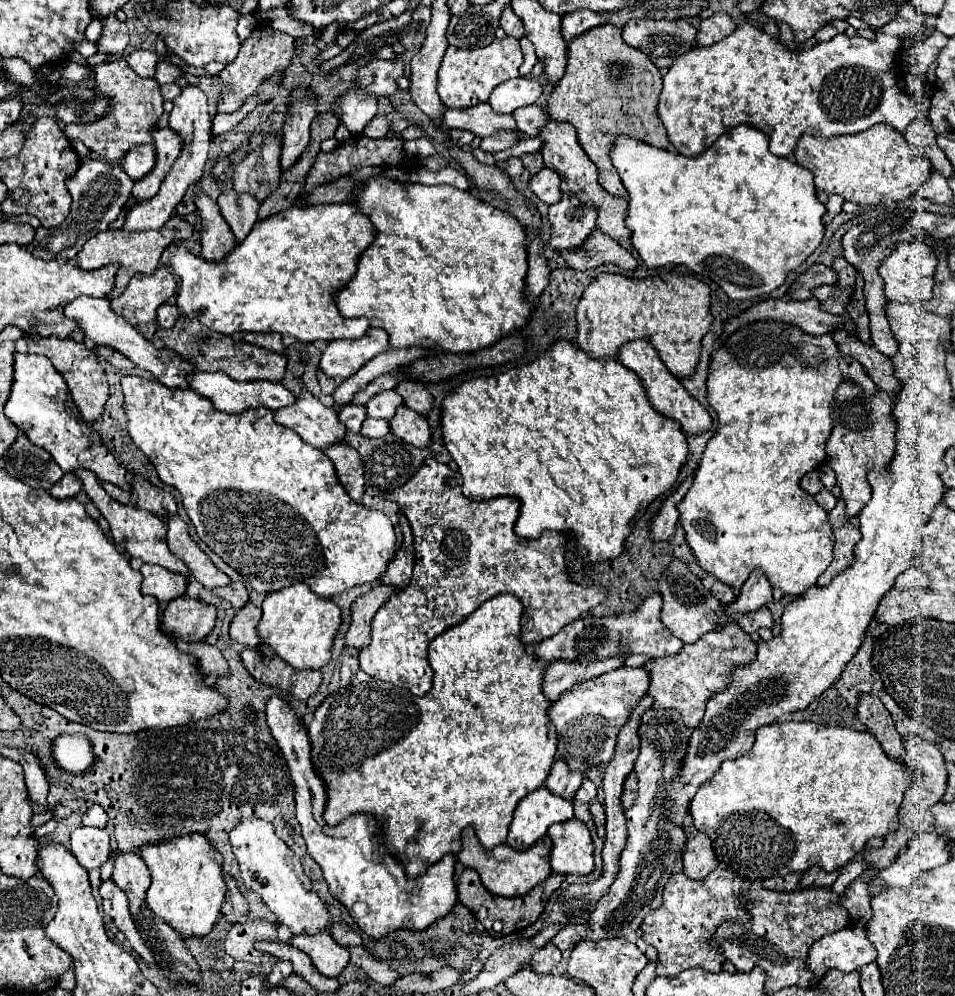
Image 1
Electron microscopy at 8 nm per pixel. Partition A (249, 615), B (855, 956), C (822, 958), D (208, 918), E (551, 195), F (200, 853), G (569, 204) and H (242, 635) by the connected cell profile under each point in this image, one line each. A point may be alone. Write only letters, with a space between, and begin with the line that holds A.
A H
B C
D F
E
G

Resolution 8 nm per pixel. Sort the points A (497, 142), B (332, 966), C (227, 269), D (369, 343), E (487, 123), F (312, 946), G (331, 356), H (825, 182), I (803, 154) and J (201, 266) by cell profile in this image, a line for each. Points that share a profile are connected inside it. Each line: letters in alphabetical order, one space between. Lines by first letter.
A
B F
C J
D G
E
H I

